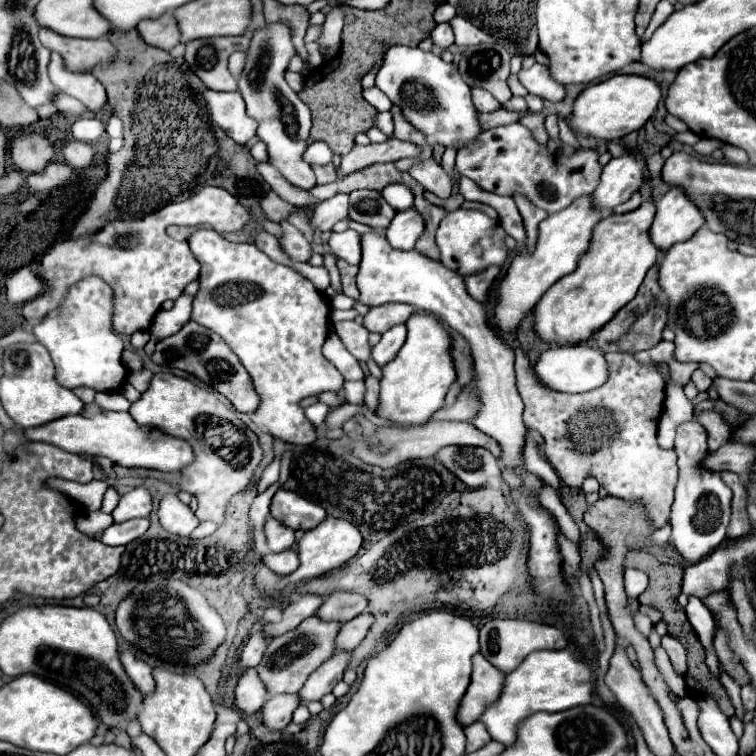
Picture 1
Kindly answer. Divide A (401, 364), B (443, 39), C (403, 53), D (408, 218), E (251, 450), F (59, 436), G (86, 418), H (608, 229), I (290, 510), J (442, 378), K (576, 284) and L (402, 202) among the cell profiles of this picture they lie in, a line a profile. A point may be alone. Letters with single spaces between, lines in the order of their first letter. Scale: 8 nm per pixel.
A J
B
C
D
E
F G
H K
I
L

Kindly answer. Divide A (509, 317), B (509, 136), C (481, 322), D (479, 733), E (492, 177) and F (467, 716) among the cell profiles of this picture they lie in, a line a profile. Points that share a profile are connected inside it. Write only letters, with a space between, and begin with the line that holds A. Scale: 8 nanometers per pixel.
A
B E
C
D
F

